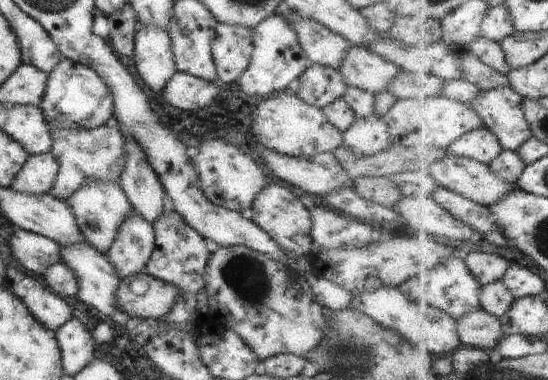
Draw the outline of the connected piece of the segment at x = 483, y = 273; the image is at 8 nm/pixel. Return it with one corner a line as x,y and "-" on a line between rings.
474,251
464,256
467,265
482,286
489,286
503,280
510,267
513,266
509,259
497,256
497,254

